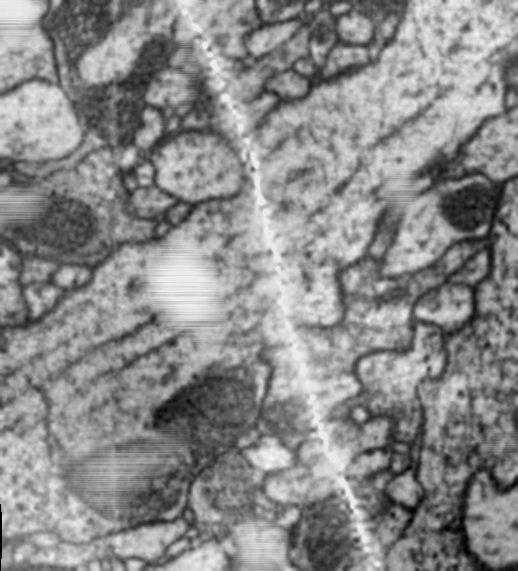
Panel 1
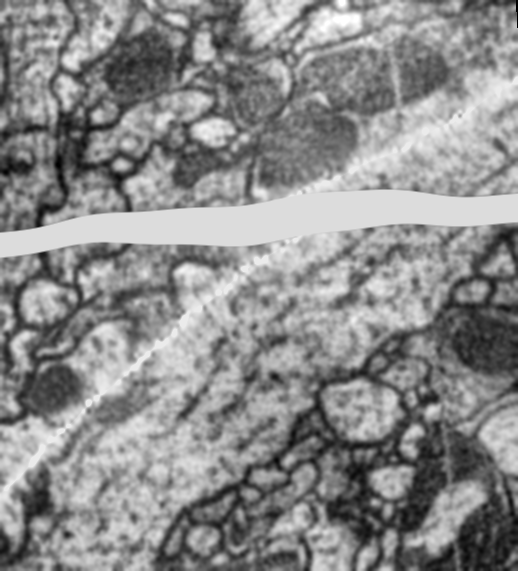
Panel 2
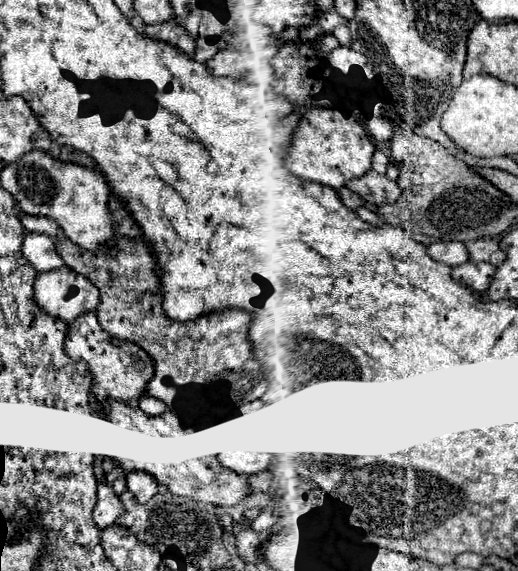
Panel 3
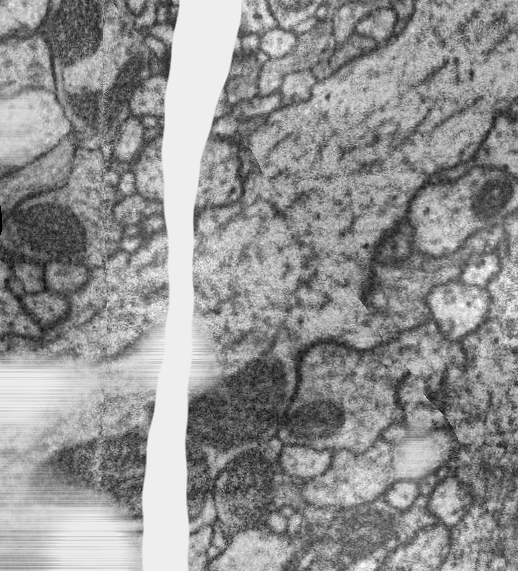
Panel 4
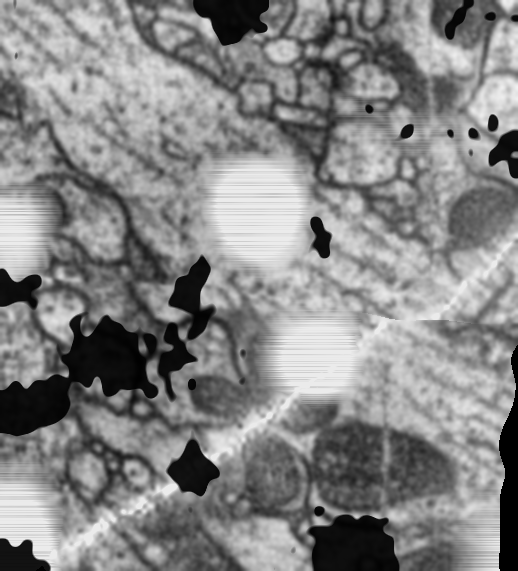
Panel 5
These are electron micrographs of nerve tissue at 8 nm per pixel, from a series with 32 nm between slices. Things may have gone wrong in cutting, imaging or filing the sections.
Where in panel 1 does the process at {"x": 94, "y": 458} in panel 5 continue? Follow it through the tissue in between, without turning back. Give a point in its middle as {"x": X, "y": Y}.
{"x": 404, "y": 489}

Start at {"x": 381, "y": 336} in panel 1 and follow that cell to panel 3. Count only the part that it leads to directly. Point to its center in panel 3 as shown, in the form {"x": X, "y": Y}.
{"x": 201, "y": 371}

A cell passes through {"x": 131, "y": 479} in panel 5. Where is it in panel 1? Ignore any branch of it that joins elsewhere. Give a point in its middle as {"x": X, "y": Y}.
{"x": 373, "y": 462}

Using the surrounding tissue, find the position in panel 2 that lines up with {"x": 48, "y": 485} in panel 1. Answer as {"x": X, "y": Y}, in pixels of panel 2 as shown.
{"x": 459, "y": 59}

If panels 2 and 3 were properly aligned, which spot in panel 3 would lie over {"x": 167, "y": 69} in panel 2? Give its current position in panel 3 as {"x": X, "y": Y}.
{"x": 208, "y": 528}

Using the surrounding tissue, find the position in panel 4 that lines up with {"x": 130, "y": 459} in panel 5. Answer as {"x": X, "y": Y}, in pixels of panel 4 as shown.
{"x": 407, "y": 483}

